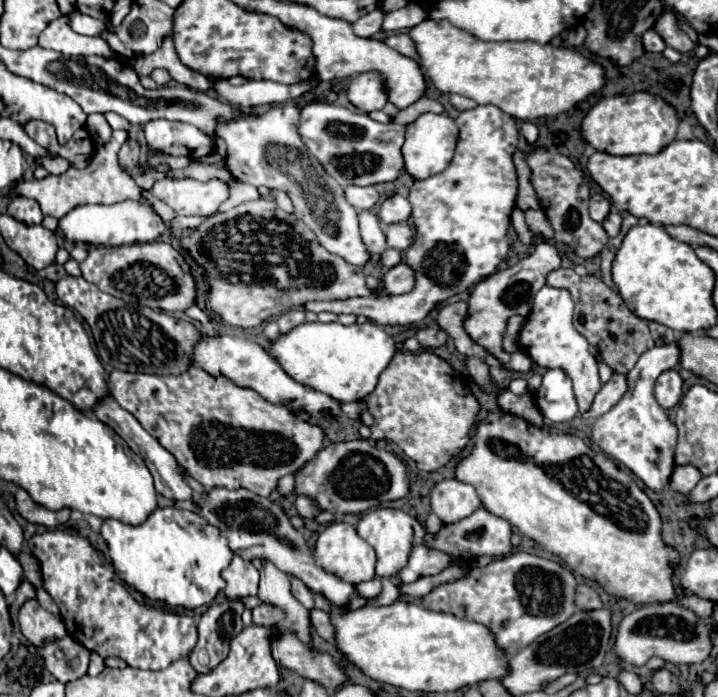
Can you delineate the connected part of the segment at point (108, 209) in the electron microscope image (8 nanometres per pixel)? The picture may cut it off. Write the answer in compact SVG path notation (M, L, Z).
M120 202L116 206L84 204L68 212L64 218L60 218L58 228L64 232L68 240L94 246L124 246L134 242L154 242L166 230L162 218L150 206L140 202Z

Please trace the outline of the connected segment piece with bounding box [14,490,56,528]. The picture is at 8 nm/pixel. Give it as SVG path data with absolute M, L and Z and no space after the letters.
M16 490L14 494L14 502L16 502L16 510L22 518L26 518L28 522L32 524L40 524L40 526L56 526L56 518L54 518L54 512L44 508L44 506L38 506L36 502L32 502L32 498L28 496L26 490Z

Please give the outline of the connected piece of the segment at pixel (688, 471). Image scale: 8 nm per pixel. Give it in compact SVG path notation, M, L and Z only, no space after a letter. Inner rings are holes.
M686 464L686 466L676 466L674 472L672 472L672 478L670 478L670 484L674 490L686 494L690 492L698 482L702 480L702 472L698 468L694 468L692 464Z

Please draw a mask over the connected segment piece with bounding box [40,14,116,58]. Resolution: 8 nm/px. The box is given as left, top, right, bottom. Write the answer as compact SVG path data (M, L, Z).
M64 14L52 20L52 24L48 24L48 28L40 34L40 46L62 52L66 56L104 56L104 58L116 56L116 52L112 52L104 38L72 32L68 16Z

